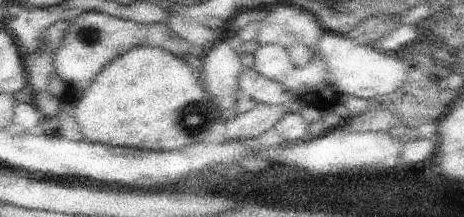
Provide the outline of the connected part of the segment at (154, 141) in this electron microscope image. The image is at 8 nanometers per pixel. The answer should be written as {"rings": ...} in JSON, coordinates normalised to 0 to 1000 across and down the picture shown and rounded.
{"rings":[[[284,221],[280,240],[246,267],[224,323],[203,359],[190,415],[164,470],[159,562],[177,618],[177,645],[254,682],[293,682],[328,700],[371,700],[392,691],[409,664],[435,664],[444,618],[457,599],[461,562],[483,535],[470,479],[444,433],[440,341],[414,323],[397,276],[349,221]]]}

